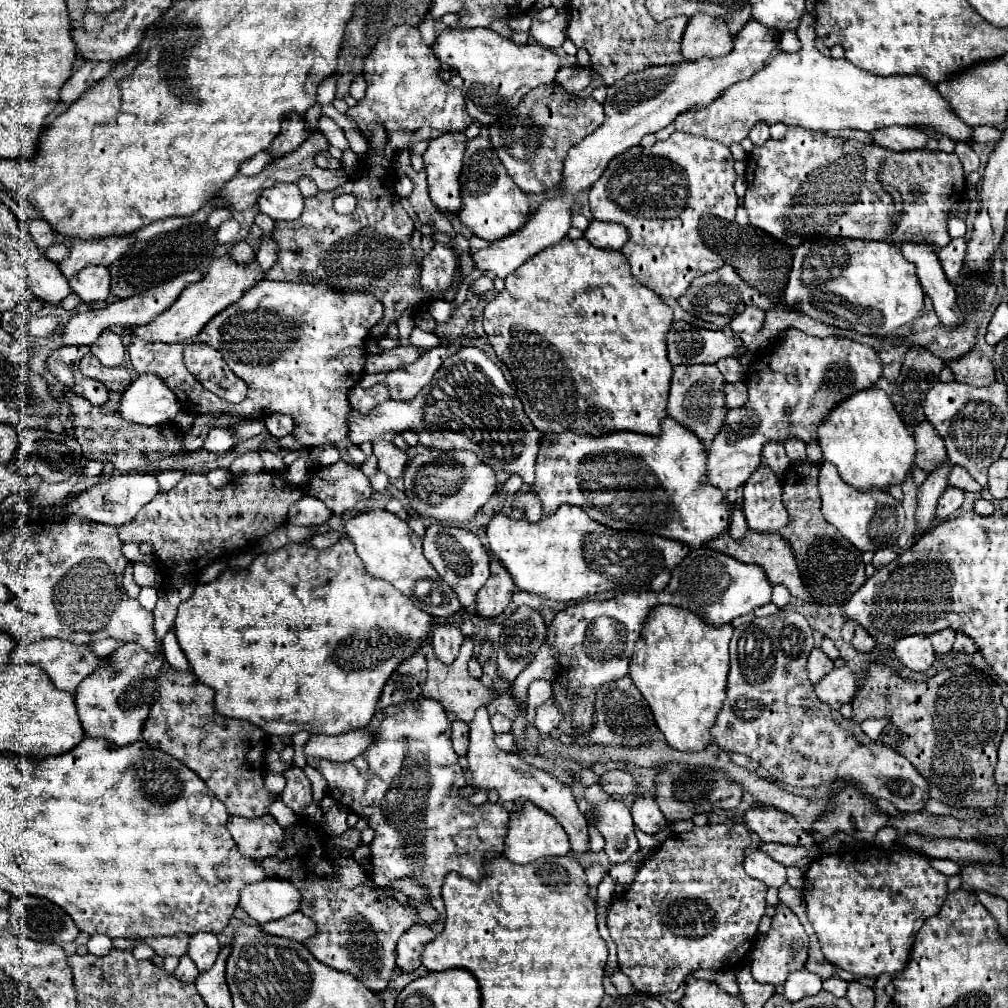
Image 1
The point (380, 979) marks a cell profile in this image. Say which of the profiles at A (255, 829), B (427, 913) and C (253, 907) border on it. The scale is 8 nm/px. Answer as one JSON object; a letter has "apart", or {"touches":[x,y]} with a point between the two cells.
{"A":{"touches":[277,850]},"B":{"touches":[418,914]},"C":{"touches":[292,884]}}

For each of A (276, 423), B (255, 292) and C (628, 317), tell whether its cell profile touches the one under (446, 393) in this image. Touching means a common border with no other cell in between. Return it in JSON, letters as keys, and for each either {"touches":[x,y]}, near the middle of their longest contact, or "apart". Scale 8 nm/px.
{"A":"apart","B":{"touches":[348,423]},"C":{"touches":[527,415]}}

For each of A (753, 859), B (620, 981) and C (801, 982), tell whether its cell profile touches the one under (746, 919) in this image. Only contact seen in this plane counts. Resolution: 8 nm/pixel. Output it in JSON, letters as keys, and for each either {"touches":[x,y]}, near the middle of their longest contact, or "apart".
{"A":{"touches":[751,876]},"B":{"touches":[628,978]},"C":"apart"}

